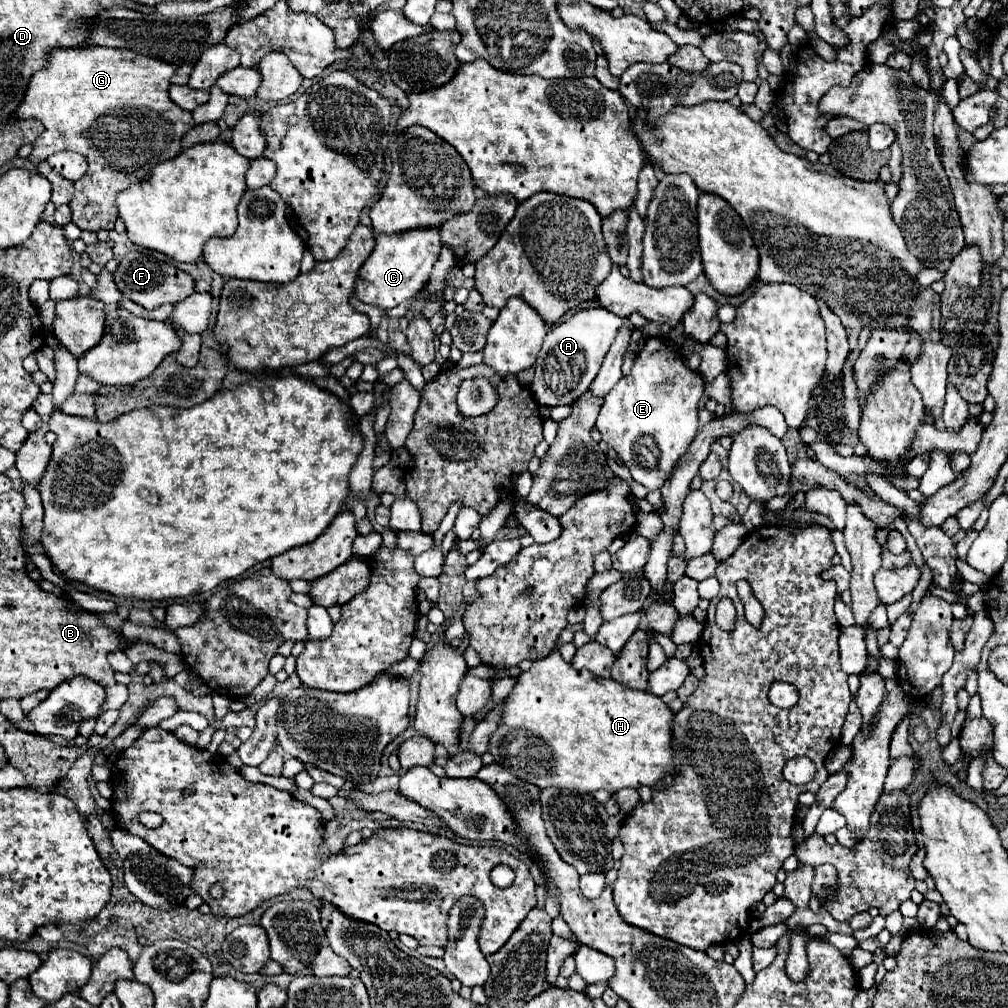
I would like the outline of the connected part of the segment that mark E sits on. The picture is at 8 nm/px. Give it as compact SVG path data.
M663 346L663 354L657 352L647 352L635 356L635 364L629 376L621 378L617 386L605 396L605 404L599 412L597 418L597 430L601 432L601 438L605 444L615 448L623 464L631 470L631 476L635 482L643 484L647 490L659 490L679 458L687 452L689 444L693 442L697 434L697 408L699 408L699 398L703 394L705 382L699 372L691 372L685 366L685 360L681 354L669 350Z

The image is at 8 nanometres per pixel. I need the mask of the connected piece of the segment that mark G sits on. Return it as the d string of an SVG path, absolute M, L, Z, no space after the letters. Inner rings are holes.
M89 46L89 48L67 48L49 52L49 68L39 70L25 92L21 106L15 112L15 118L37 118L43 122L45 132L37 138L35 148L29 156L33 164L47 160L53 152L73 150L85 156L89 168L81 180L75 182L75 192L69 208L73 222L81 230L113 230L119 210L115 198L121 190L129 188L135 182L141 182L153 166L175 158L181 152L181 138L195 126L191 112L179 108L169 98L171 76L177 66L171 66L159 58L147 58L135 54L133 50Z

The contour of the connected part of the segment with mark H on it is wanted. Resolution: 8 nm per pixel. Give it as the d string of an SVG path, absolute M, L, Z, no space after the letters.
M553 650L553 654L533 662L527 672L519 674L513 690L503 702L501 722L491 734L489 752L505 770L539 788L555 786L579 792L607 790L615 794L621 788L653 786L675 770L671 760L671 728L673 712L659 696L629 690L589 670L575 670L561 658L559 650Z

